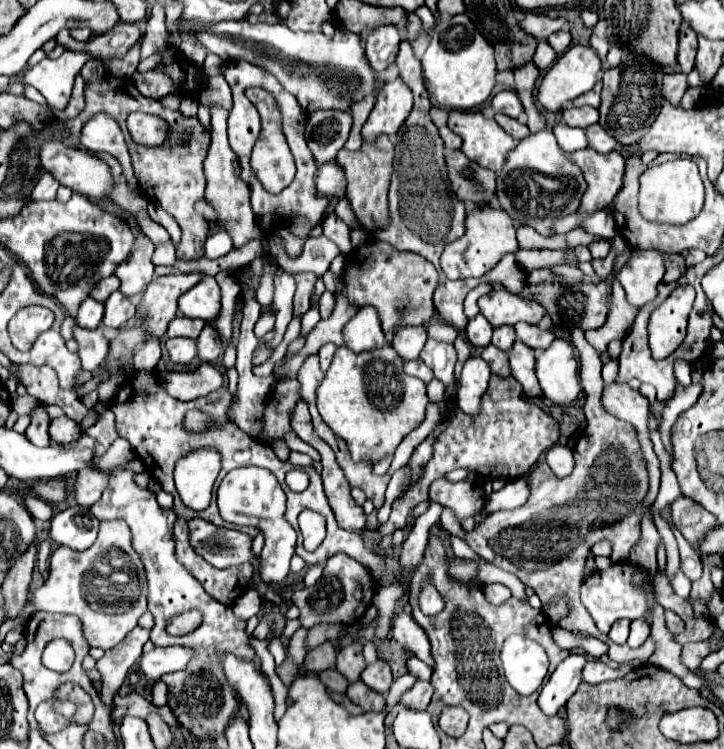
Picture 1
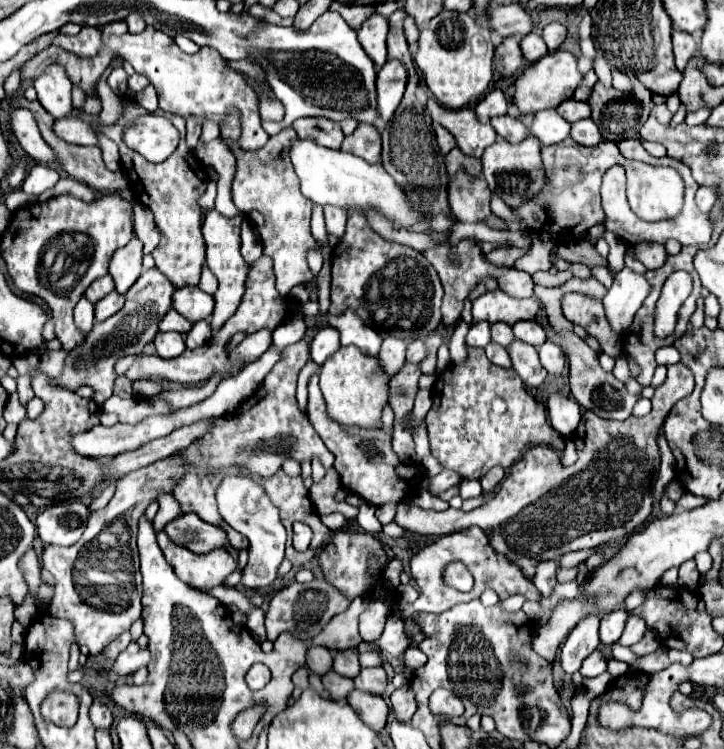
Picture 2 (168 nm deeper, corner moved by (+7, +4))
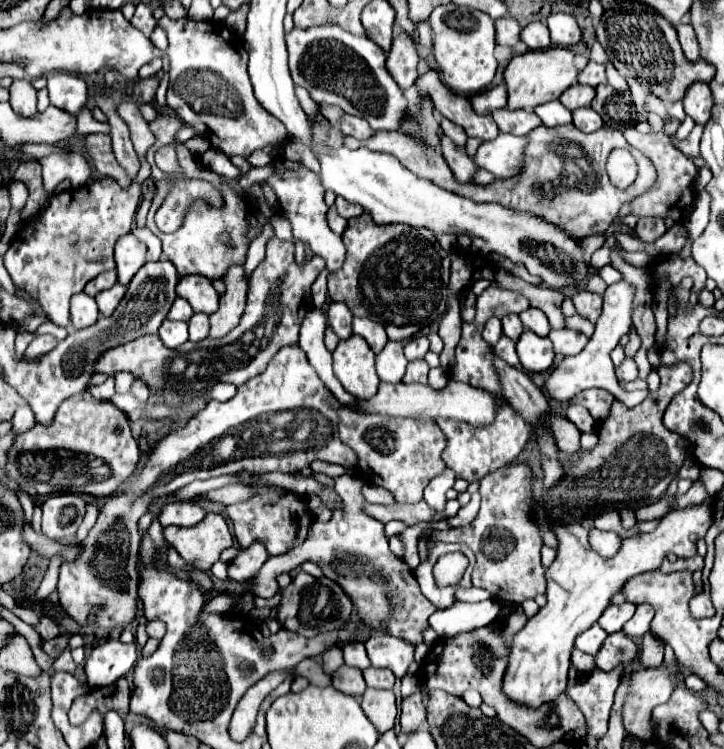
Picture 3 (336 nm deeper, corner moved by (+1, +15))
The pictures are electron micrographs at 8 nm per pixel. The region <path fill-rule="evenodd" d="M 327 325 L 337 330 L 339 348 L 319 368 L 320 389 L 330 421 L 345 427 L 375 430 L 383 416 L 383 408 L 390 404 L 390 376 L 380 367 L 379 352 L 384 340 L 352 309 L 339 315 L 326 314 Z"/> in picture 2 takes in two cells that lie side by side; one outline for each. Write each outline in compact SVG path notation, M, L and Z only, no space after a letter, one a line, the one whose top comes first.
M352 309L339 315L326 314L327 325L337 330L341 347L353 345L367 356L378 356L383 337Z
M350 345L339 348L317 372L320 389L330 421L345 427L375 430L383 416L383 408L390 404L390 376L380 367L378 356L367 356Z

